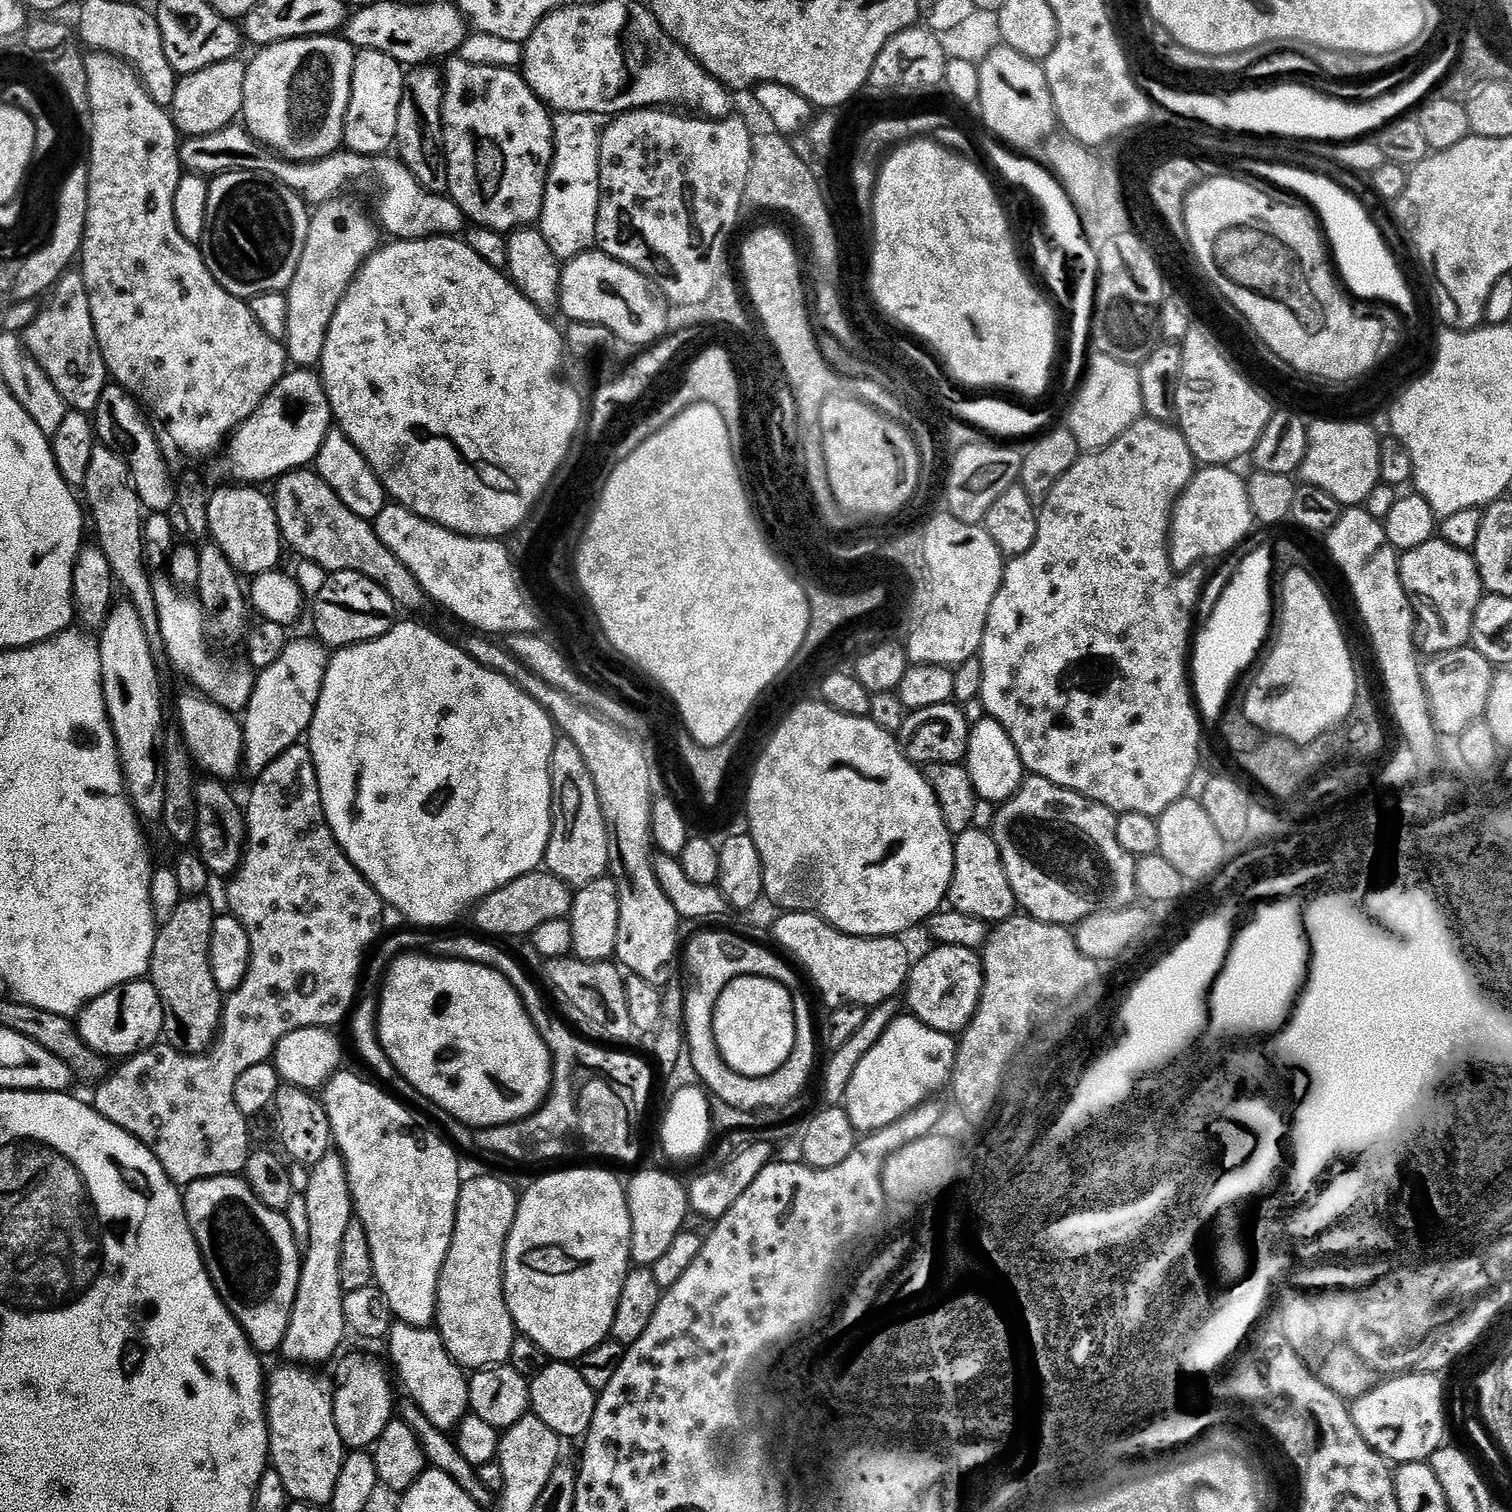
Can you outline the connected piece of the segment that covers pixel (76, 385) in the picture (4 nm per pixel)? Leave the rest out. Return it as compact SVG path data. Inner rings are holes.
M69 270L57 281L51 293L52 305L41 307L31 317L22 341L29 355L49 376L69 409L95 413L104 389L110 384L108 367L96 341L96 327L90 314L90 298L79 271Z

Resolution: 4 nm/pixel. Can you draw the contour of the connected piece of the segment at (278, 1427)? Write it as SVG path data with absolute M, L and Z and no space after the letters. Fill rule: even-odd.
M284 1366L288 1368L271 1369L270 1375L266 1380L266 1411L268 1413L268 1451L270 1453L270 1464L277 1474L282 1478L284 1489L288 1491L289 1497L293 1501L306 1504L318 1504L321 1506L331 1505L332 1495L338 1486L338 1478L344 1469L344 1457L346 1455L346 1445L344 1439L338 1434L338 1426L334 1422L334 1402L332 1401L333 1389L320 1376L315 1376L315 1371L309 1370L304 1366Z

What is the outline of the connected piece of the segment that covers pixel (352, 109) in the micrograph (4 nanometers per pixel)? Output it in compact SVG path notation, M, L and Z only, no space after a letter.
M378 50L357 51L352 75L350 106L344 123L344 144L347 151L377 157L397 143L396 131L400 110L406 99L406 68L390 54Z

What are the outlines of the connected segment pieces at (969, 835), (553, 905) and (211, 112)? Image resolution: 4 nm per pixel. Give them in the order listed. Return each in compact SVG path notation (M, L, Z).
M973 826L957 835L954 843L954 874L948 888L947 903L955 911L989 922L1009 920L1011 916L1017 915L1016 895L1006 878L1004 863L995 840L986 835L985 829L983 832L979 826Z
M537 870L535 872L528 872L522 878L515 879L514 882L508 883L506 887L502 887L488 895L484 900L475 907L474 920L481 933L492 938L500 938L496 936L530 936L538 926L548 921L556 921L567 919L574 904L573 889L565 883L564 880L558 879L555 875L547 870Z
M243 59L218 62L206 70L198 70L189 76L180 76L175 81L176 93L170 103L170 115L177 132L185 137L206 136L231 128L244 110L244 87L248 64Z

